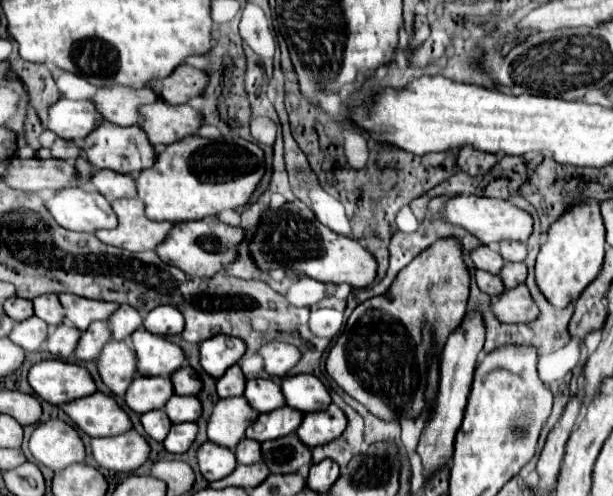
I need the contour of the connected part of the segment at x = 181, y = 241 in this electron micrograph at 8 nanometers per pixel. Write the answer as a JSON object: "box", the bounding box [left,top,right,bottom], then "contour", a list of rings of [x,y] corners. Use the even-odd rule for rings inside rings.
{"box":[156,217,244,277],"contour":[[[204,217],[198,221],[176,223],[168,233],[168,237],[156,247],[156,253],[164,263],[174,265],[184,273],[194,273],[194,277],[214,277],[218,271],[236,261],[238,245],[242,241],[244,231],[240,227],[226,225],[216,217]]]}

